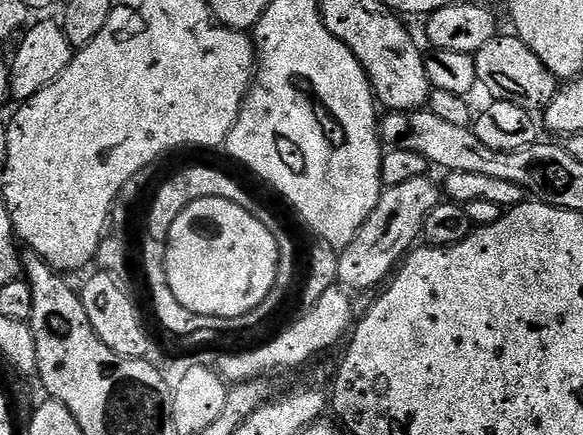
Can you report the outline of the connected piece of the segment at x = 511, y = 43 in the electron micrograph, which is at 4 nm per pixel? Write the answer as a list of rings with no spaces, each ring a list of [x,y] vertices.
[[[499,36],[488,40],[488,44],[484,44],[484,48],[480,48],[480,52],[474,55],[476,76],[481,89],[486,89],[491,99],[520,104],[520,108],[531,112],[541,111],[558,94],[560,80],[548,72],[548,68],[544,68],[540,56],[536,56],[528,44],[516,36],[509,37]]]

